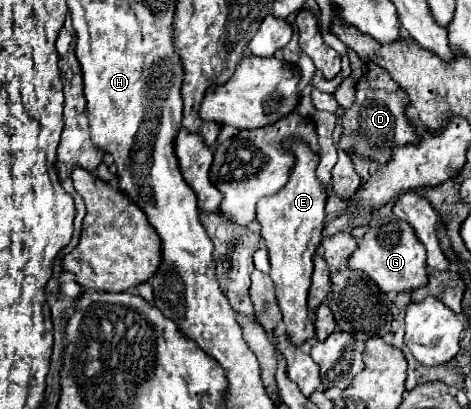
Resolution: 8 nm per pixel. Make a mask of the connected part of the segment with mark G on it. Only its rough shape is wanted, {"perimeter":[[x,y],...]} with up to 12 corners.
{"perimeter":[[380,219],[350,255],[386,293],[428,283],[412,227]]}

